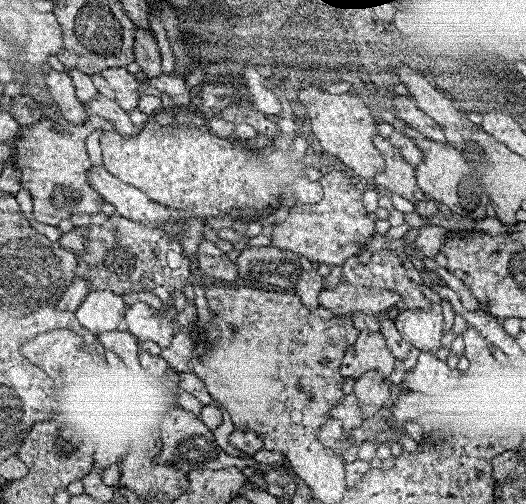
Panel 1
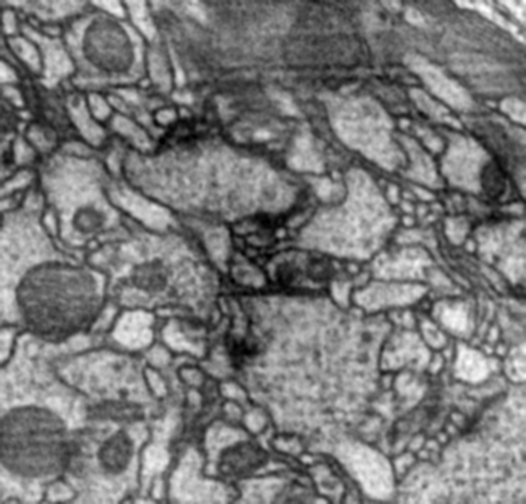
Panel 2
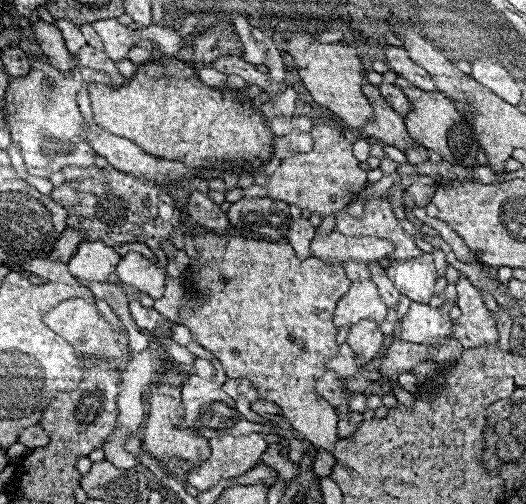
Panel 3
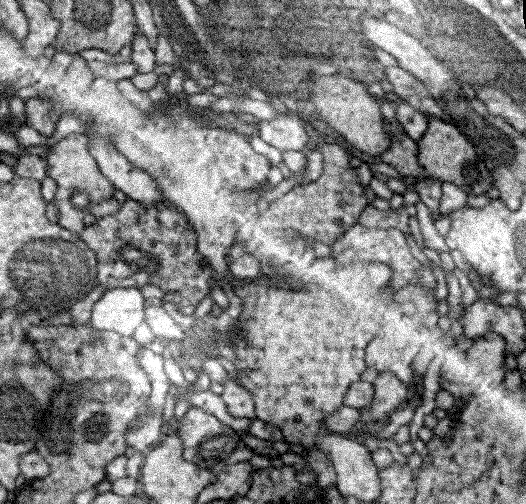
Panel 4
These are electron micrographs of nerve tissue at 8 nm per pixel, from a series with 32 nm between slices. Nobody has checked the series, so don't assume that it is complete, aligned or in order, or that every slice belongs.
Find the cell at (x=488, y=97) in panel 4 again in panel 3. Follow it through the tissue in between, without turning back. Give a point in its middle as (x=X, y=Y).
(x=489, y=73)

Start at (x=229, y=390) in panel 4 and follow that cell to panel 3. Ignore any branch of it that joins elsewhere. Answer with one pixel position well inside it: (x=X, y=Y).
(x=207, y=371)

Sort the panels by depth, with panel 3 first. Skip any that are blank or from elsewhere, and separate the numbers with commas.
3, 1, 2, 4

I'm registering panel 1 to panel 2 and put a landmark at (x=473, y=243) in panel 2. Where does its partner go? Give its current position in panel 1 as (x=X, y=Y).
(x=445, y=256)

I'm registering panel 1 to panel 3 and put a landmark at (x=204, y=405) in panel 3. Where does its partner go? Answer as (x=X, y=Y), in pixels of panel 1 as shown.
(x=183, y=438)

